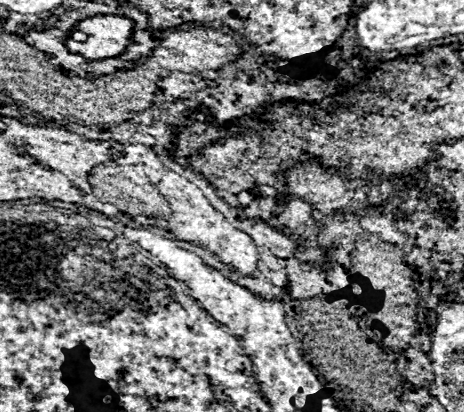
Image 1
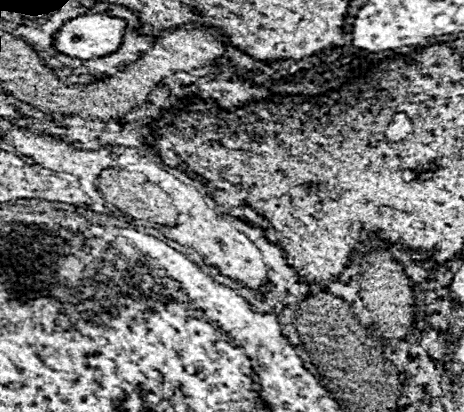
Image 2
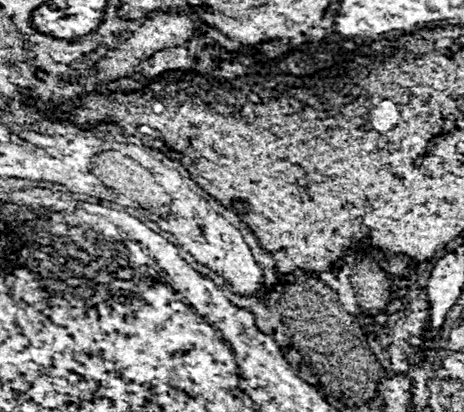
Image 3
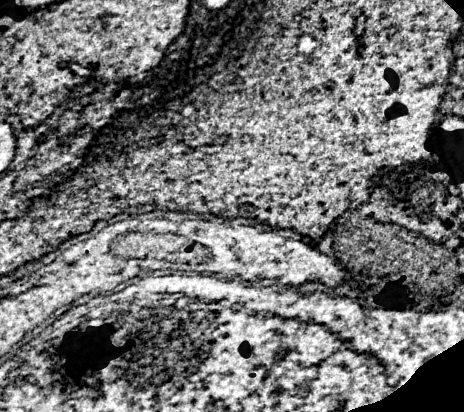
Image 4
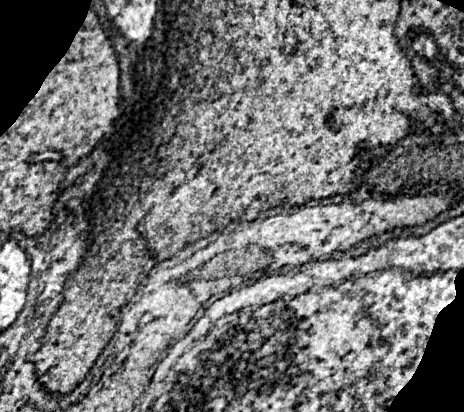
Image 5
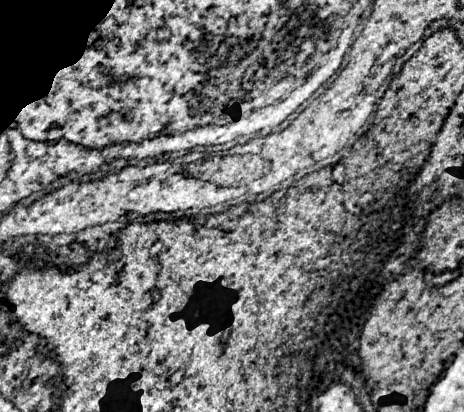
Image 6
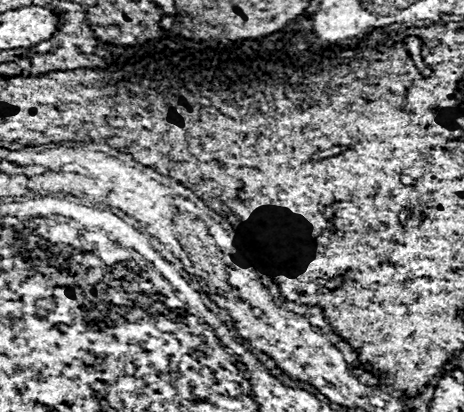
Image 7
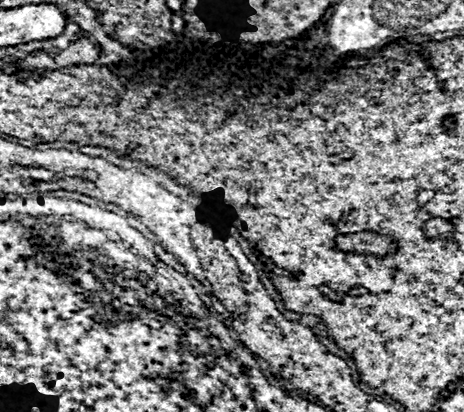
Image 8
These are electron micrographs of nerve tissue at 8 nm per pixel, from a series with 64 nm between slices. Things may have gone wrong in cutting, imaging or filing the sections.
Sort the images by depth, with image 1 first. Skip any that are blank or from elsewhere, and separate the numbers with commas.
1, 2, 3, 4, 5, 6, 7, 8

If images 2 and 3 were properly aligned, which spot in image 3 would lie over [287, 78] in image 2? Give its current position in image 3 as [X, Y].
[275, 61]

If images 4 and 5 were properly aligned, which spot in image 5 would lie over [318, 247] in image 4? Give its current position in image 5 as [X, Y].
[346, 198]

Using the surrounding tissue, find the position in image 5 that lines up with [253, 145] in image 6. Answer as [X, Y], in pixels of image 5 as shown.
[236, 284]

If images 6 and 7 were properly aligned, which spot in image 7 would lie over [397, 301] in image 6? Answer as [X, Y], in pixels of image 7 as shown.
[218, 24]

